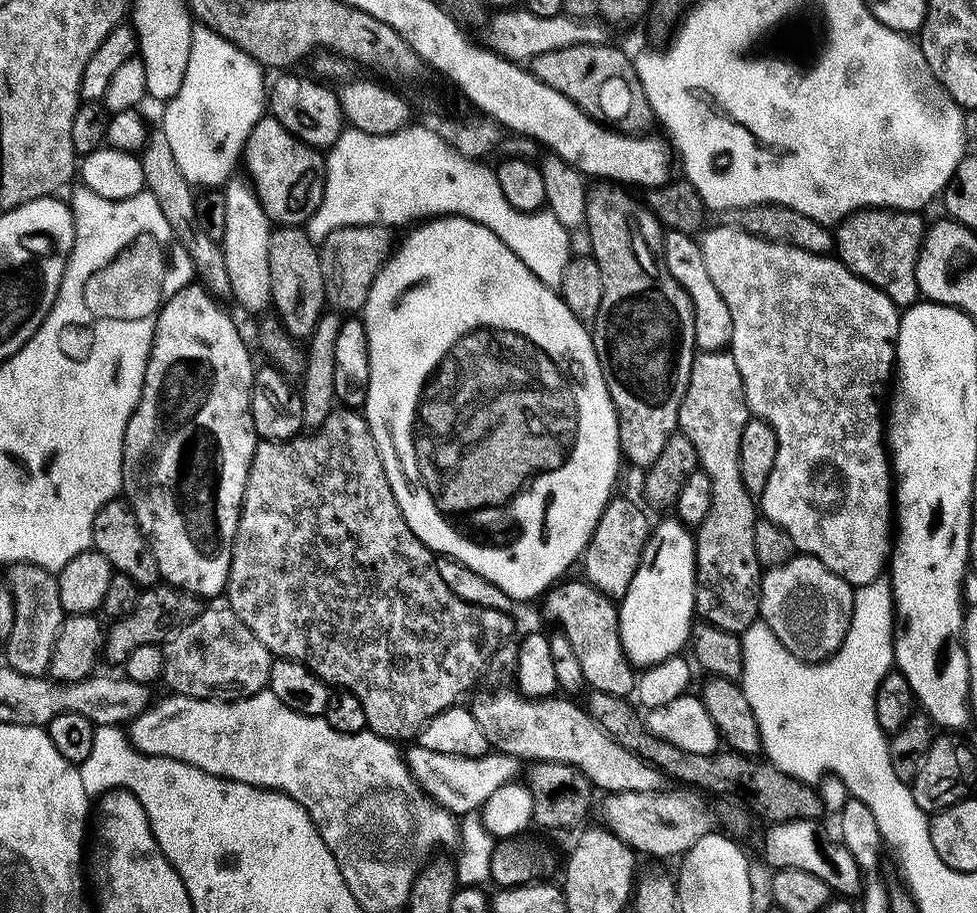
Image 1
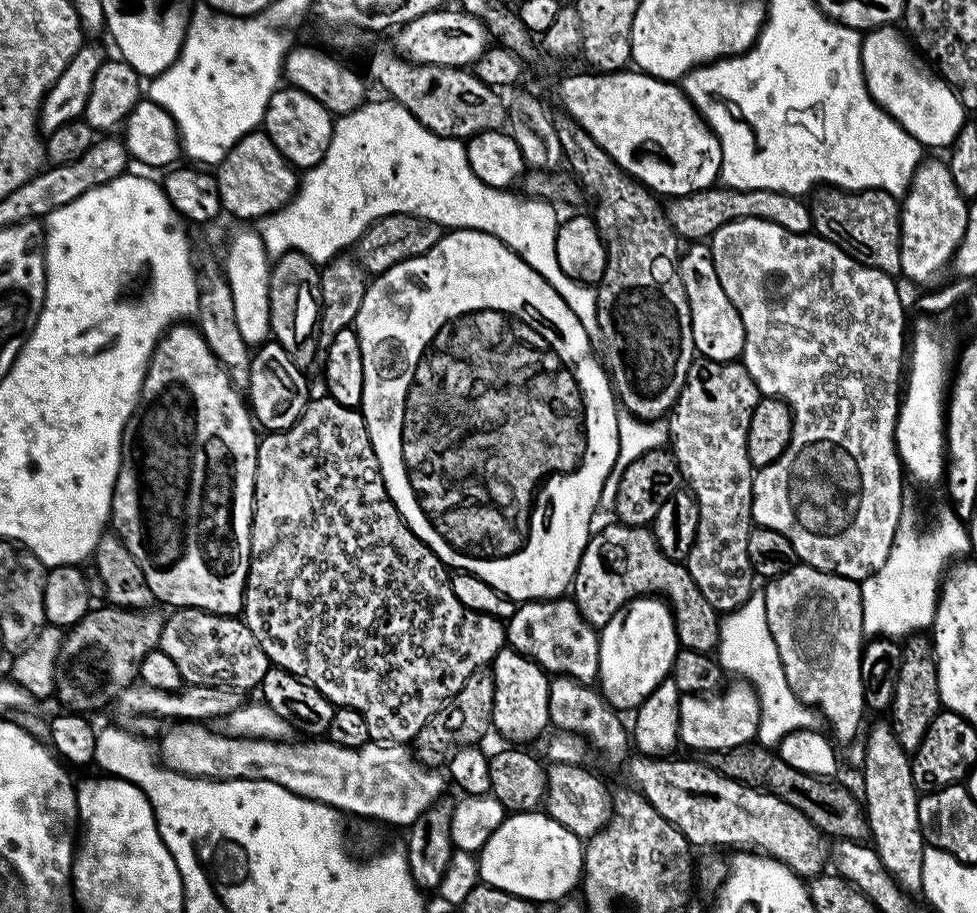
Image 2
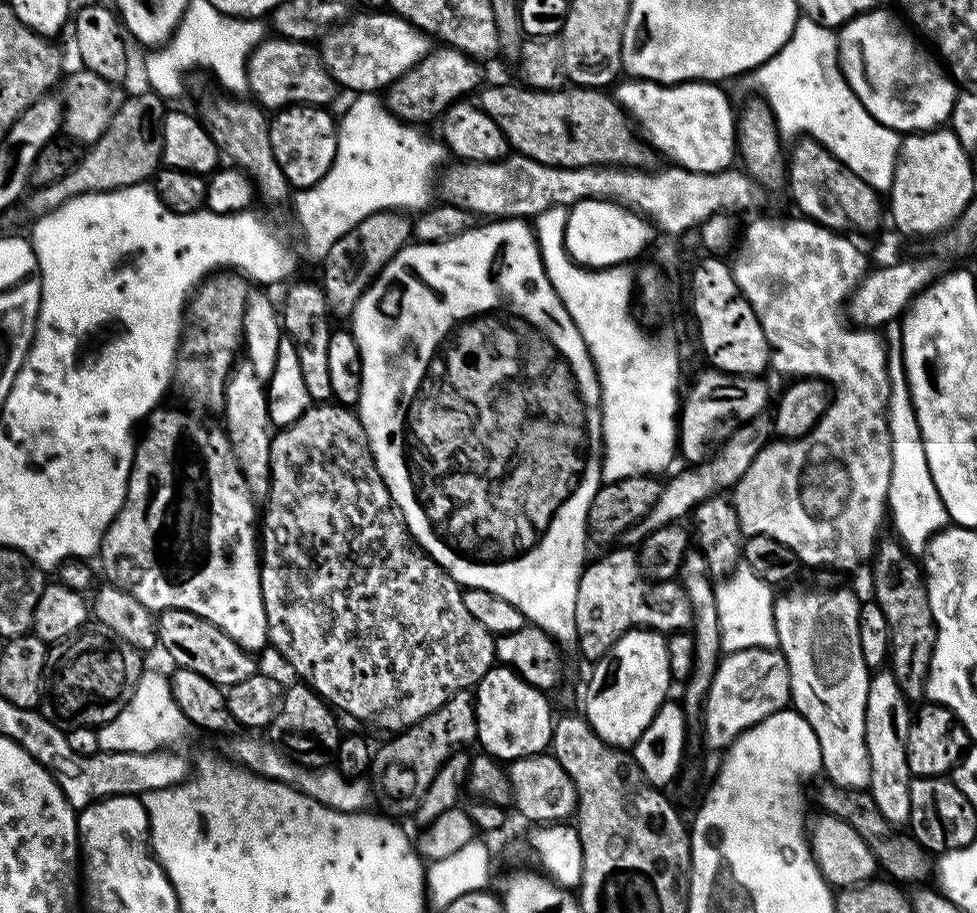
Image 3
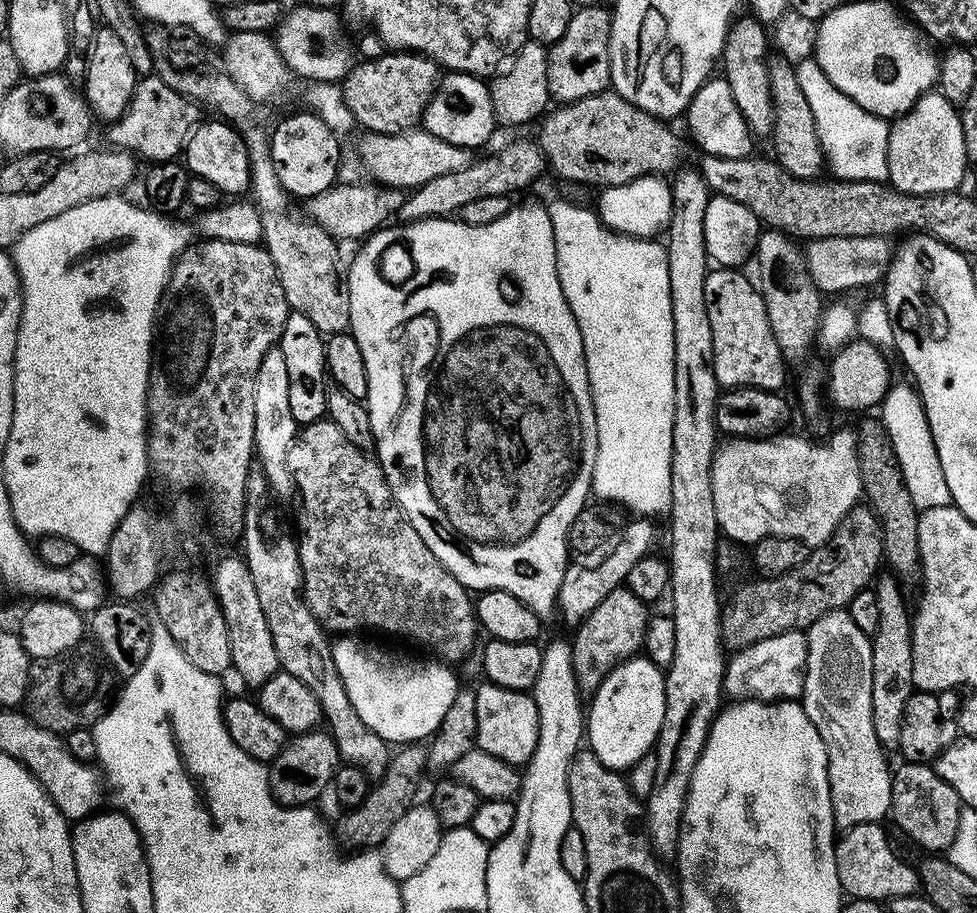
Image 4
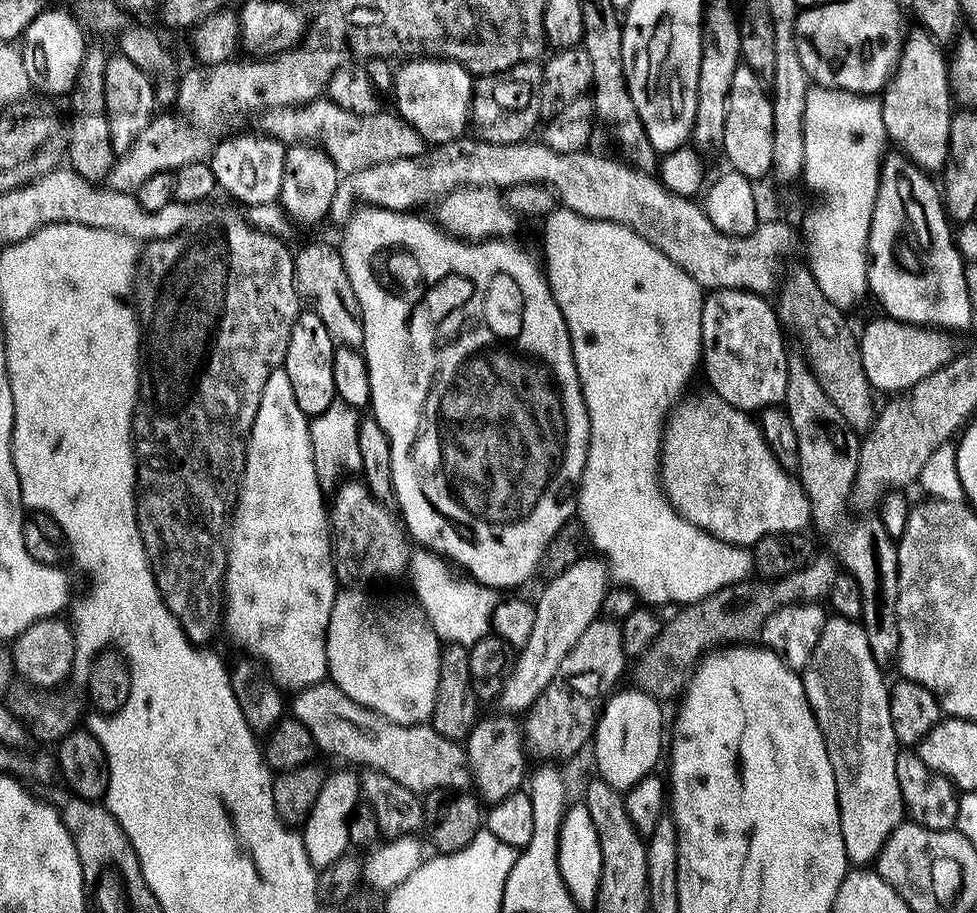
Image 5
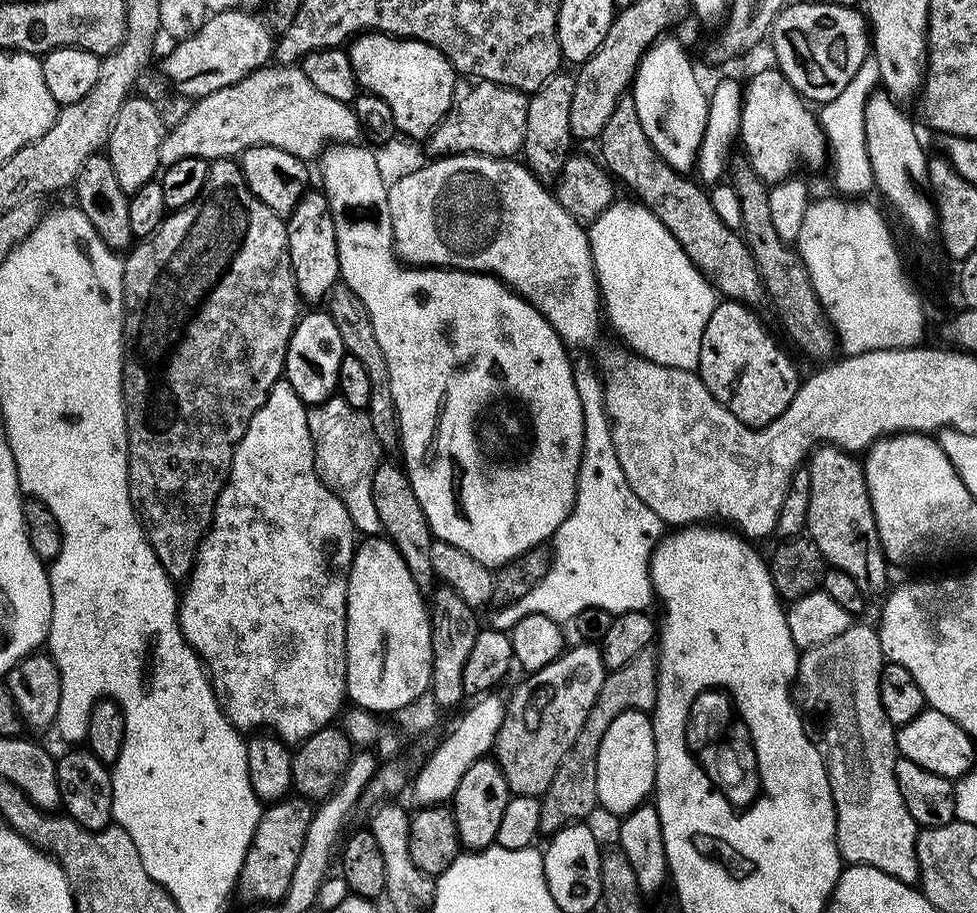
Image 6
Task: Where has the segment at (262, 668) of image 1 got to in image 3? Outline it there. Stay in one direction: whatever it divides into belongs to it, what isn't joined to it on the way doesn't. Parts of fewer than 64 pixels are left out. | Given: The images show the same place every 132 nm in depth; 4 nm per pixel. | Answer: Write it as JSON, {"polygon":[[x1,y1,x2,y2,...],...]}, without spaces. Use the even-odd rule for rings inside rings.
{"polygon":[[170,608,159,613,156,621,156,635,159,647,168,651,176,668,194,670,194,674,202,674,210,682,227,686,243,682,244,679,257,675,257,657,246,649,240,648,234,638,230,638,214,622,206,622,206,618,195,616,181,608]]}

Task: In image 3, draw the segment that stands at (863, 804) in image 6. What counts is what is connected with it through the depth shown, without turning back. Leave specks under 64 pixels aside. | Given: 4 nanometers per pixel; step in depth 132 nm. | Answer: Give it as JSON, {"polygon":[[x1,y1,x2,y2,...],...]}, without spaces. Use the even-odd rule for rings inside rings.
{"polygon":[[832,588,829,592,788,592,774,604,776,642,784,653,790,674,790,704,799,712,818,738,822,772,831,783,843,788,868,788,870,754,866,750,866,702,870,669,862,654,859,600,848,588]]}

